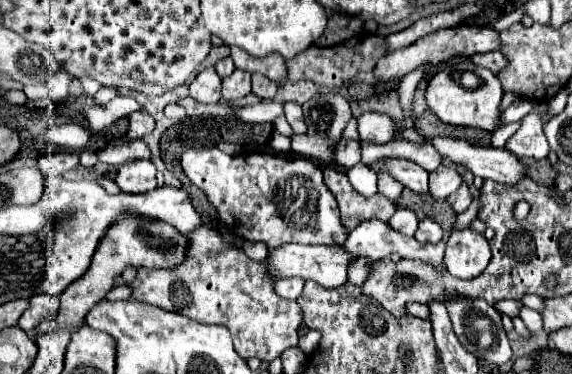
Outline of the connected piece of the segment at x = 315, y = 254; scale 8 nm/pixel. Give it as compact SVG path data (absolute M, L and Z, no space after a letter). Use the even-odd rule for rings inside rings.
M288 243L286 247L278 247L278 251L274 251L274 255L270 255L266 259L266 263L268 263L268 271L274 279L276 277L302 277L302 279L312 279L326 289L334 289L334 287L348 283L348 267L356 259L358 259L356 255L348 253L340 245L296 245L296 243Z

